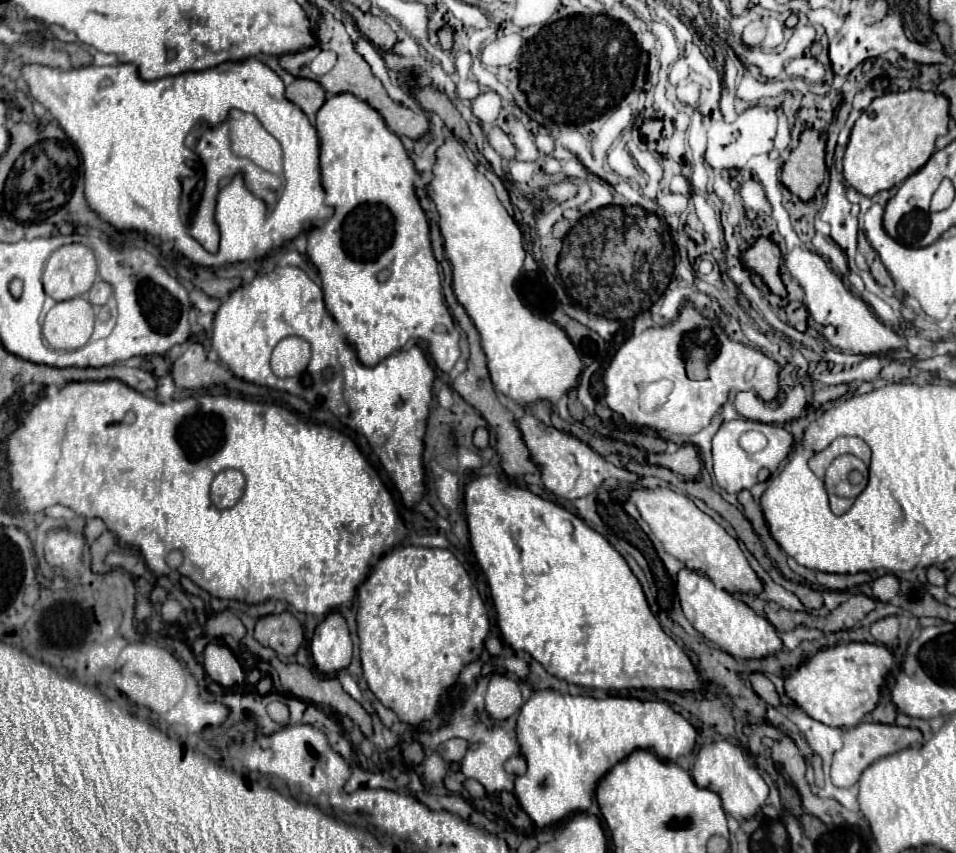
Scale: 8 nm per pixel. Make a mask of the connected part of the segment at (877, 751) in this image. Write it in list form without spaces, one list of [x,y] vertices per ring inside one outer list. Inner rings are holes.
[[[858,724],[854,728],[848,728],[844,732],[844,744],[838,752],[834,752],[834,760],[832,760],[832,768],[830,768],[830,778],[832,778],[832,784],[840,786],[840,788],[850,788],[858,782],[860,774],[876,760],[888,756],[888,754],[894,754],[894,752],[900,752],[908,746],[916,746],[918,740],[916,740],[916,732],[910,730],[910,728],[900,728],[900,726],[890,726],[890,724]]]

